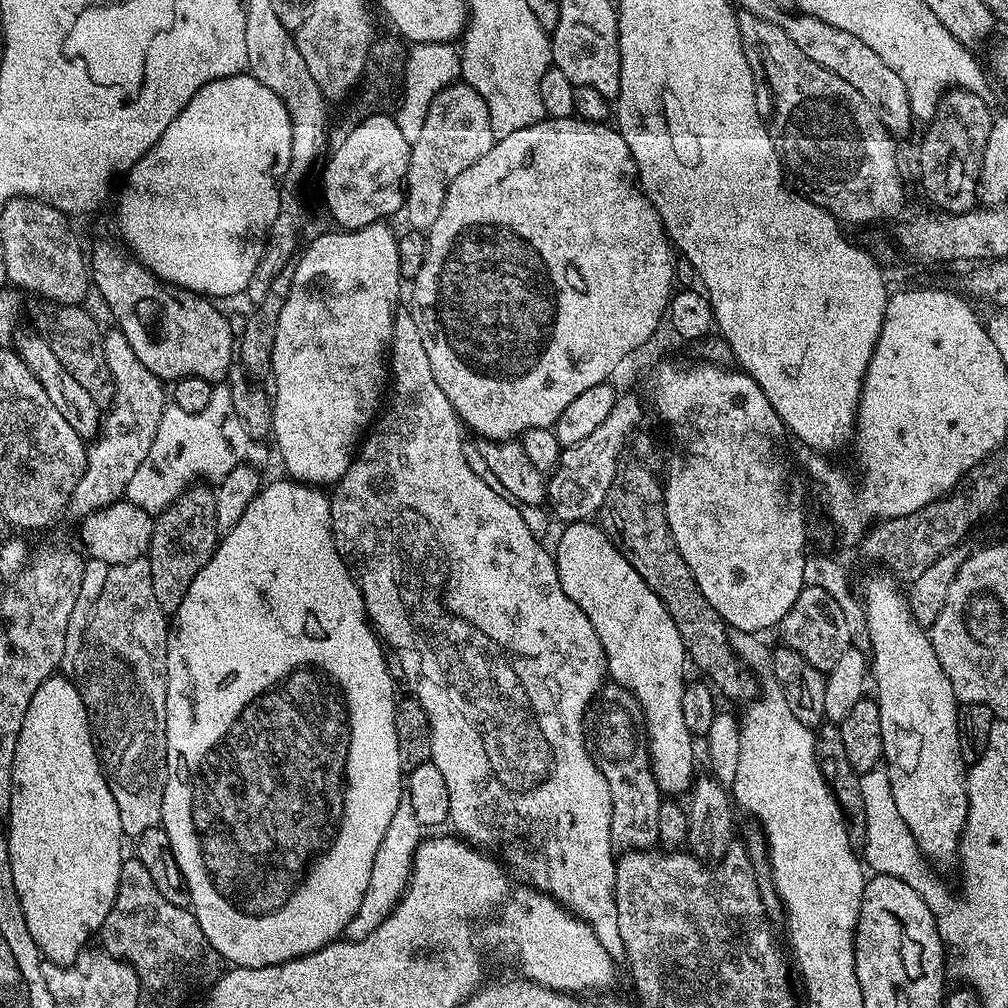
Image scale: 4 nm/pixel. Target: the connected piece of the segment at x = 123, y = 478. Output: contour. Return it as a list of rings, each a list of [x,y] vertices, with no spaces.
[[[115,326],[109,328],[110,330],[107,329],[104,332],[104,353],[106,366],[110,366],[110,378],[114,382],[114,398],[103,417],[99,436],[88,448],[88,461],[82,478],[72,491],[70,508],[71,511],[76,511],[77,517],[80,518],[90,515],[91,512],[100,512],[104,508],[109,508],[111,504],[115,504],[117,500],[125,499],[124,491],[126,486],[130,486],[130,478],[134,478],[134,470],[138,470],[146,454],[150,454],[150,445],[154,442],[154,434],[158,434],[158,422],[162,422],[162,414],[166,407],[165,381],[150,374],[150,370],[146,370],[146,366],[138,362],[138,354],[134,354],[130,342],[126,342],[126,334],[122,334]]]

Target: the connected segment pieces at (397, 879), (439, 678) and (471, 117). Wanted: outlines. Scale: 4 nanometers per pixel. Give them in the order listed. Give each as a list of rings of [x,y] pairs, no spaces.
[[[401,795],[398,802],[398,810],[394,810],[394,818],[390,818],[390,826],[386,826],[386,835],[382,837],[378,845],[378,854],[374,858],[374,870],[370,870],[370,886],[366,886],[366,894],[362,894],[362,906],[354,918],[344,928],[343,939],[361,940],[370,938],[378,926],[394,910],[394,906],[404,897],[404,891],[408,888],[408,880],[412,876],[412,859],[418,850],[422,839],[422,827],[410,798]]]
[[[400,314],[395,317],[390,348],[390,395],[387,397],[386,407],[363,437],[356,455],[352,457],[352,465],[343,478],[336,481],[330,492],[332,536],[336,540],[336,549],[347,564],[348,571],[356,579],[360,593],[364,595],[364,609],[368,611],[373,629],[389,649],[392,647],[400,655],[400,668],[412,687],[409,688],[411,695],[426,710],[432,731],[431,762],[443,775],[443,781],[449,790],[448,819],[451,826],[457,828],[453,829],[473,845],[483,846],[488,850],[500,848],[499,859],[513,873],[521,872],[516,874],[532,887],[547,896],[553,896],[572,915],[585,920],[604,948],[623,949],[616,905],[617,857],[612,856],[614,841],[610,786],[606,786],[606,778],[600,773],[600,767],[596,765],[586,739],[586,717],[589,715],[590,705],[595,700],[596,693],[606,683],[608,659],[604,656],[602,642],[594,626],[590,626],[590,618],[586,618],[579,606],[566,598],[566,590],[562,590],[562,582],[558,582],[553,553],[549,549],[547,552],[542,541],[532,535],[523,521],[520,508],[505,493],[496,493],[471,472],[463,454],[466,436],[460,433],[462,421],[456,415],[454,406],[450,406],[450,398],[446,398],[438,382],[434,382],[434,370],[430,370],[430,358],[426,354],[426,346],[422,346],[420,328],[411,315]]]
[[[457,82],[436,95],[434,102],[430,102],[430,110],[426,110],[422,134],[418,142],[411,145],[409,172],[404,184],[403,211],[408,212],[408,220],[412,223],[409,225],[413,229],[427,230],[438,222],[450,182],[454,182],[464,170],[470,170],[470,166],[474,166],[493,143],[490,110],[470,85]]]

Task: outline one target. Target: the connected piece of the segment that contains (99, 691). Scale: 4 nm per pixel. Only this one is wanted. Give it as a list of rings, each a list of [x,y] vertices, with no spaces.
[[[141,558],[109,567],[106,586],[92,607],[84,644],[74,657],[74,683],[82,702],[88,707],[88,723],[100,757],[100,767],[108,779],[110,794],[118,802],[125,837],[141,836],[145,830],[161,827],[162,802],[168,781],[168,747],[166,746],[166,654],[170,620],[154,598],[150,562]]]

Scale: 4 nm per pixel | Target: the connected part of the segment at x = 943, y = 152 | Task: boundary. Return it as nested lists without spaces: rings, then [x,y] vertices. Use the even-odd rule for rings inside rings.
[[[961,88],[945,92],[920,140],[920,180],[925,194],[940,207],[941,213],[963,214],[977,207],[976,183],[980,181],[982,154],[994,119],[986,101],[984,96]]]

